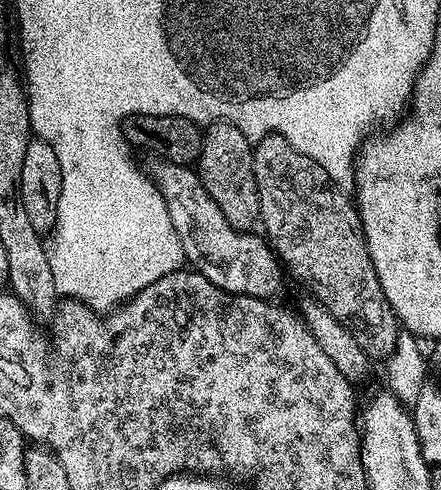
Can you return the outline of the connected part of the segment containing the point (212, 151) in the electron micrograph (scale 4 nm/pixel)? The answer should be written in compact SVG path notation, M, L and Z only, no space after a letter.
M224 120L206 125L197 171L205 190L209 190L213 202L221 206L221 214L229 218L233 227L251 230L260 223L259 195L253 174L253 144L241 134L241 130L237 130L237 126Z

